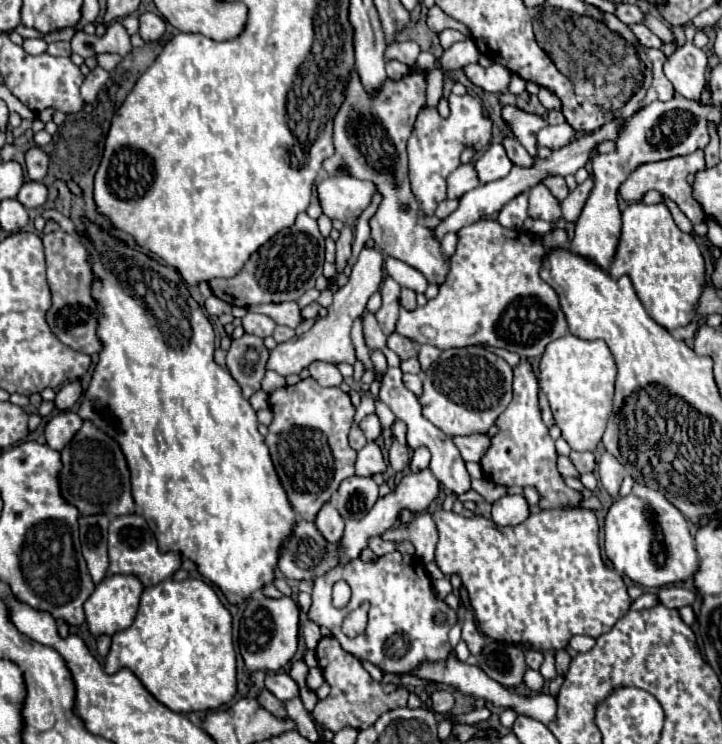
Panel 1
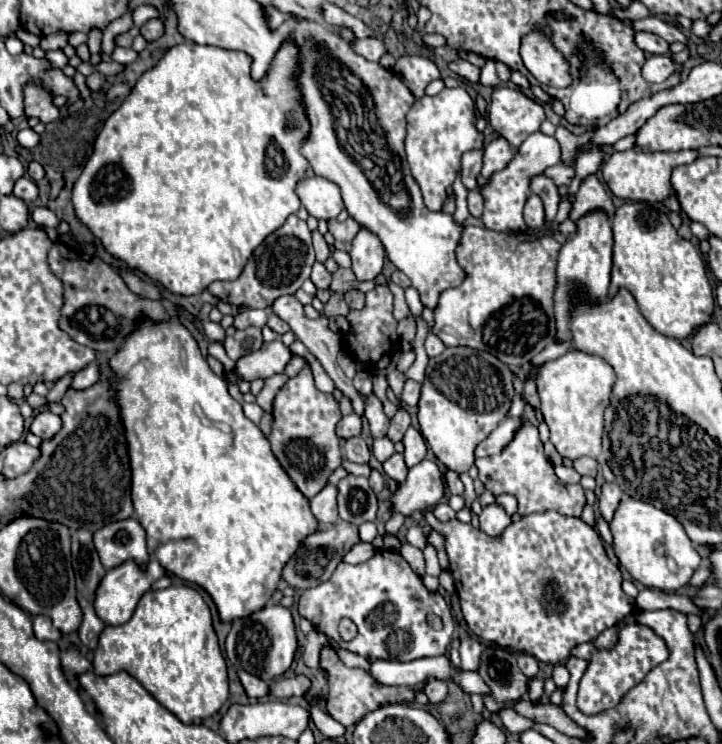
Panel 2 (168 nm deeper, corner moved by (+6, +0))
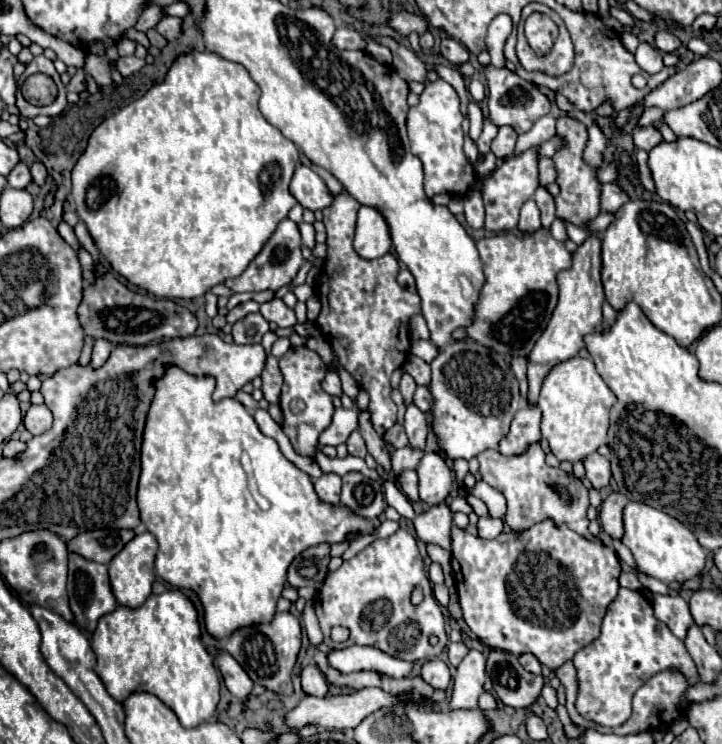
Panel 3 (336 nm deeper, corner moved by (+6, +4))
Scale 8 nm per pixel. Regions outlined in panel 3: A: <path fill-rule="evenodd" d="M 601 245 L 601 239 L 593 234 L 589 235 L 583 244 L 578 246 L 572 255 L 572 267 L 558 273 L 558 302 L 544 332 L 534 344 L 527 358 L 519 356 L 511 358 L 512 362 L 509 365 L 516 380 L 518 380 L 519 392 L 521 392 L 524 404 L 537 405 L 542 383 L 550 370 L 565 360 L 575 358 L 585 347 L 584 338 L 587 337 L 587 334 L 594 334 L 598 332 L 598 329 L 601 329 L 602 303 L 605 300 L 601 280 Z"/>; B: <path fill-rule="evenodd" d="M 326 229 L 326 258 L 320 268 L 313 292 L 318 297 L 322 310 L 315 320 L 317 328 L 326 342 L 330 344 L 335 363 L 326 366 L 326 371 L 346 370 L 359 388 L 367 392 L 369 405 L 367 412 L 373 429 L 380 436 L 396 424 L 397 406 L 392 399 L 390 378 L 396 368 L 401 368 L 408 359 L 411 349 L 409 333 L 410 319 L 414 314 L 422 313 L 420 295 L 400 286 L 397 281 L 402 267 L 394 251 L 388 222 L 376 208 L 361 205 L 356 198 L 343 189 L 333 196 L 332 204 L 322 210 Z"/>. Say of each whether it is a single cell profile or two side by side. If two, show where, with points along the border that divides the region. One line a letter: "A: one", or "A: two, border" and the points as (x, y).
A: two, border (527, 358), (527, 390), (523, 398)
B: two, border (361, 205), (356, 213), (353, 249), (368, 259), (391, 251)

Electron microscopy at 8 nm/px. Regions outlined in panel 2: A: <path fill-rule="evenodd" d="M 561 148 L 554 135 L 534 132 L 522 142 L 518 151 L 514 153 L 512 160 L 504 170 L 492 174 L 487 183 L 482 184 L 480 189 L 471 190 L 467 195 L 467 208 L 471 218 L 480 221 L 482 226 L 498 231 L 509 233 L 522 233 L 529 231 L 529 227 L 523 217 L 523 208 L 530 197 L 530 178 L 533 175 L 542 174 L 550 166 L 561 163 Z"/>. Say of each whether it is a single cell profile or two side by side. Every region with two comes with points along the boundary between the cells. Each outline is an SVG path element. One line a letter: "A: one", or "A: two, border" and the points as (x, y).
A: two, border (480, 189), (484, 201), (480, 220)

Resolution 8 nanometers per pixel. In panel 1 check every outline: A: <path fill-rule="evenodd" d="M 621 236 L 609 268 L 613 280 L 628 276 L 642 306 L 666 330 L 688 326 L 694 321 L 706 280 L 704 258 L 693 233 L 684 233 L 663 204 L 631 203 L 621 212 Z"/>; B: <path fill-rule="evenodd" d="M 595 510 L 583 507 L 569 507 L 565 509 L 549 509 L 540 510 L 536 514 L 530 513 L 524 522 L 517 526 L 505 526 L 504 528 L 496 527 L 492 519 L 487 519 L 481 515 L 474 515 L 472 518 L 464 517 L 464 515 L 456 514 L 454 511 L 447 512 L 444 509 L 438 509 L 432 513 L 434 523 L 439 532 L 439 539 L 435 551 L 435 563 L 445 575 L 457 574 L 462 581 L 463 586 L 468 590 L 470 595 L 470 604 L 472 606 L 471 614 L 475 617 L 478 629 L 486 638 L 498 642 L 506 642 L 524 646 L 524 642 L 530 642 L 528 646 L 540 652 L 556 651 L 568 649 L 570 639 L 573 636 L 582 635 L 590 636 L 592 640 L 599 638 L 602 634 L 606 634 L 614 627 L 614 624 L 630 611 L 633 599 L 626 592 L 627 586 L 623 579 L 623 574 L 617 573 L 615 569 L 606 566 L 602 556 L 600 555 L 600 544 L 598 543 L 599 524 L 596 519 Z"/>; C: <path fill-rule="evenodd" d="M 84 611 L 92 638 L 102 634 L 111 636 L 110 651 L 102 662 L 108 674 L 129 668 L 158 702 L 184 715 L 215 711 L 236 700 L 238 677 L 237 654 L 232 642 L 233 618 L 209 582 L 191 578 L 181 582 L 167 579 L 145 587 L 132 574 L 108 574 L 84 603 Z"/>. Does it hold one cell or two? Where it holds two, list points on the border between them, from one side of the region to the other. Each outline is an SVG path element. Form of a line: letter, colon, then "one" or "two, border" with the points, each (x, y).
A: one
B: one
C: two, border (145, 587), (140, 594), (138, 608), (133, 621), (111, 637)

